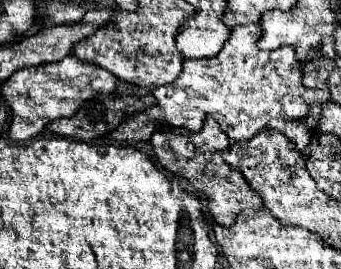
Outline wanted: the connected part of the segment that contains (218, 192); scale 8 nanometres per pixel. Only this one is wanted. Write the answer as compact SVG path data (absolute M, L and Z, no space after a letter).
M205 118L203 128L197 134L189 134L189 130L177 130L177 134L183 134L189 138L189 142L193 144L193 156L191 158L177 158L173 148L167 144L167 138L171 138L171 132L167 130L157 130L151 136L151 144L155 150L155 156L159 158L159 162L169 170L169 172L177 172L181 176L185 176L209 202L209 212L213 214L215 222L221 226L231 226L237 220L239 212L245 210L265 210L261 196L249 186L249 182L245 182L245 176L241 174L241 170L233 170L221 156L221 152L229 150L229 140L225 134L221 134L221 126L217 126L215 118Z

